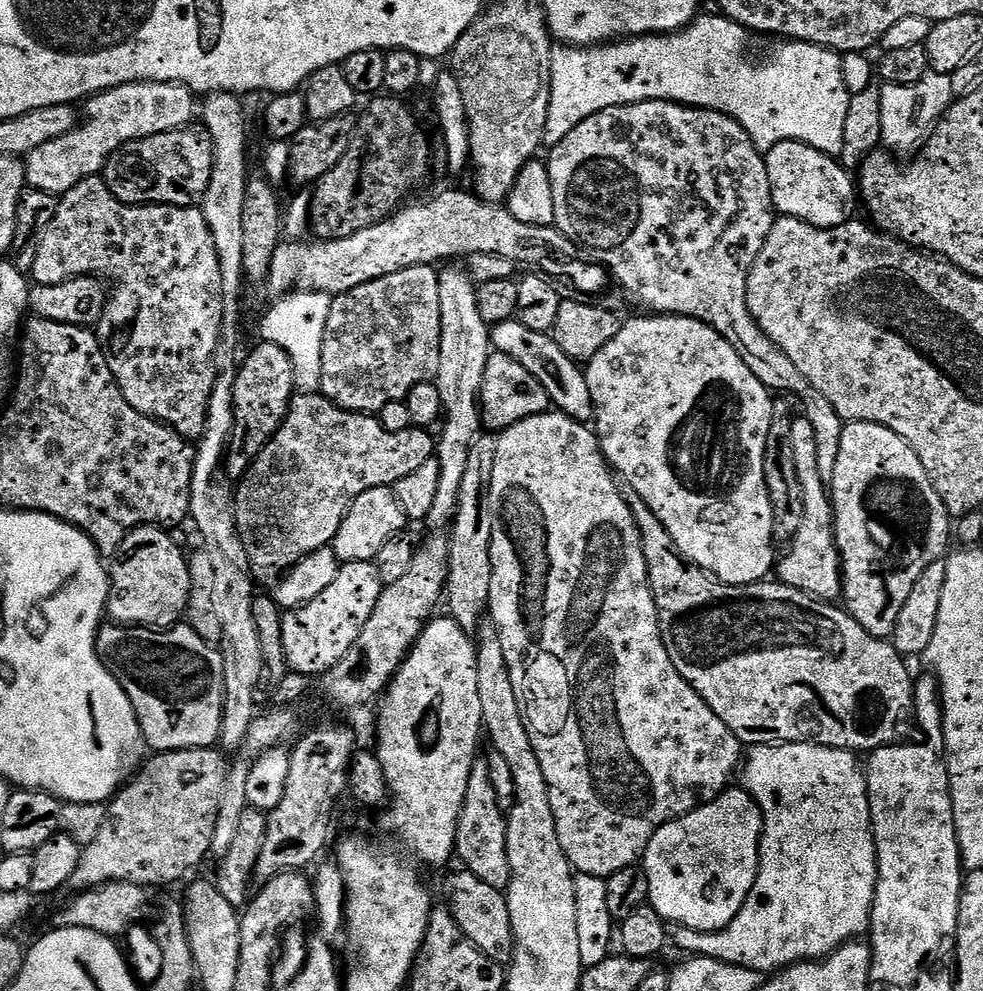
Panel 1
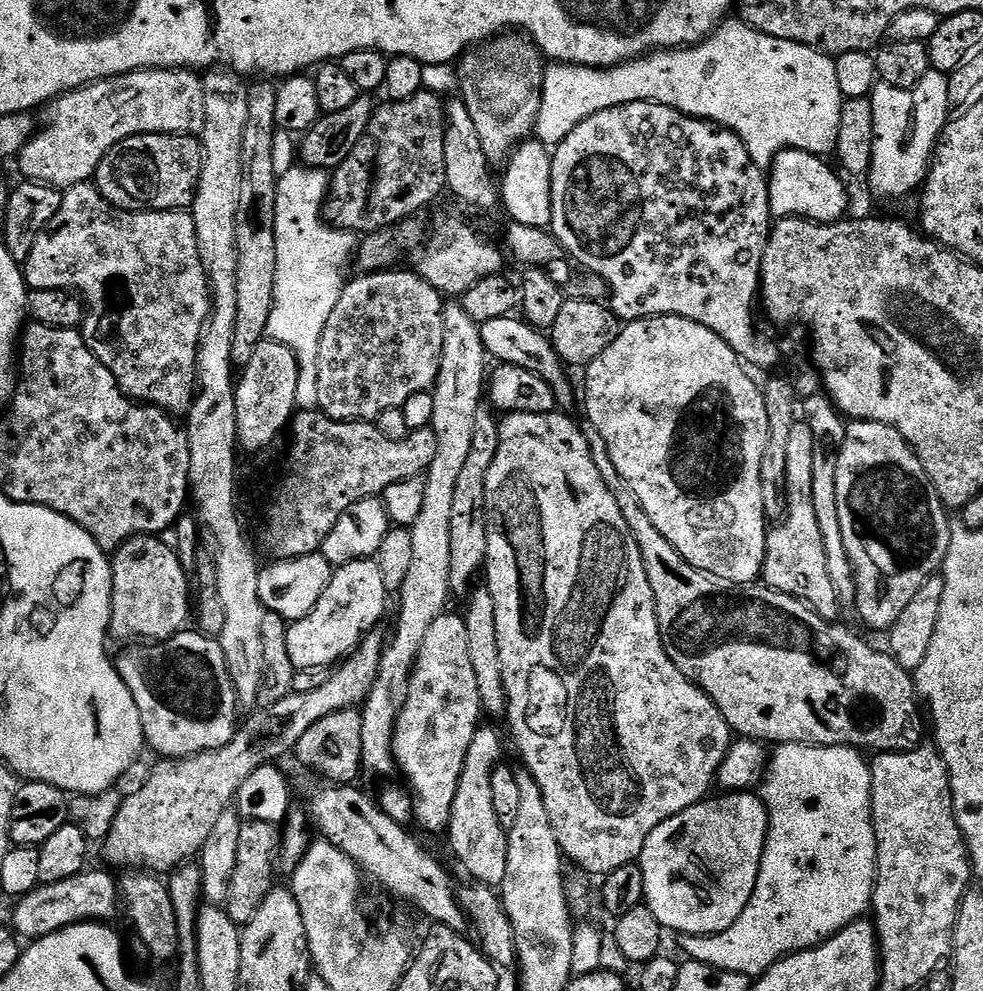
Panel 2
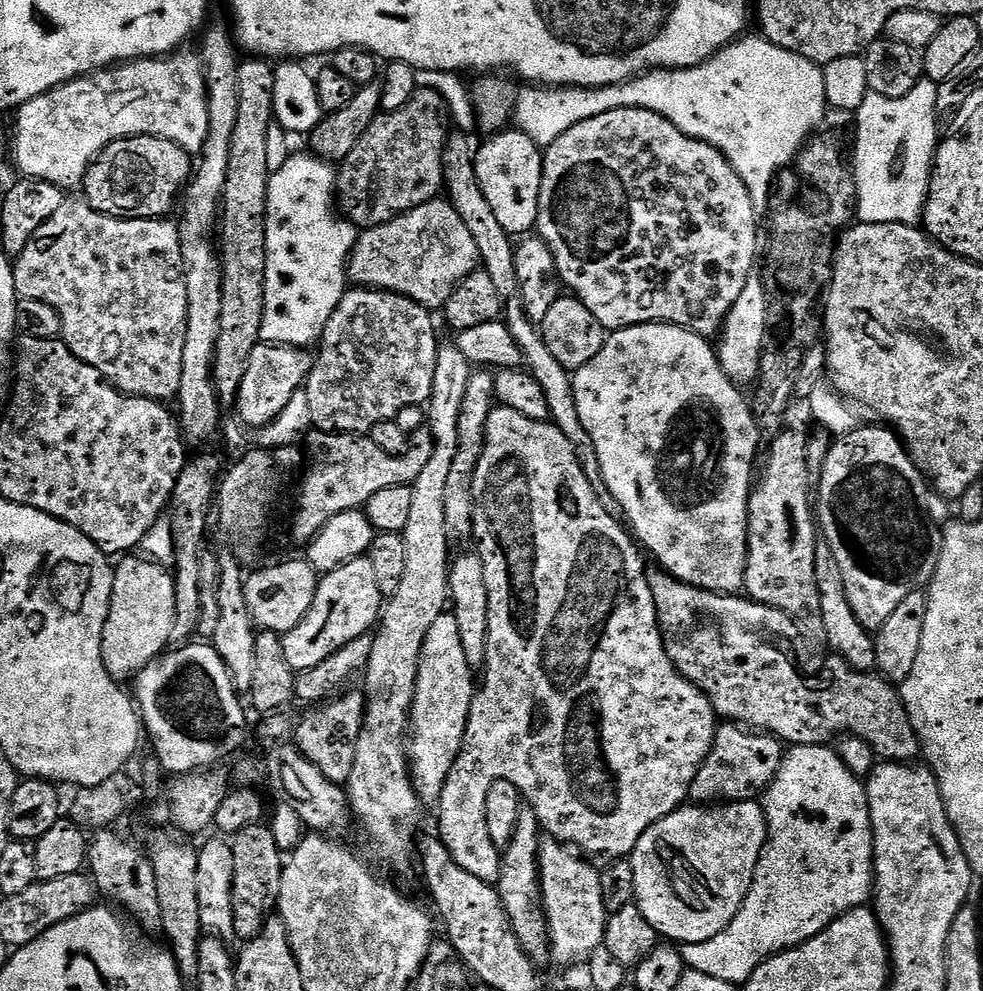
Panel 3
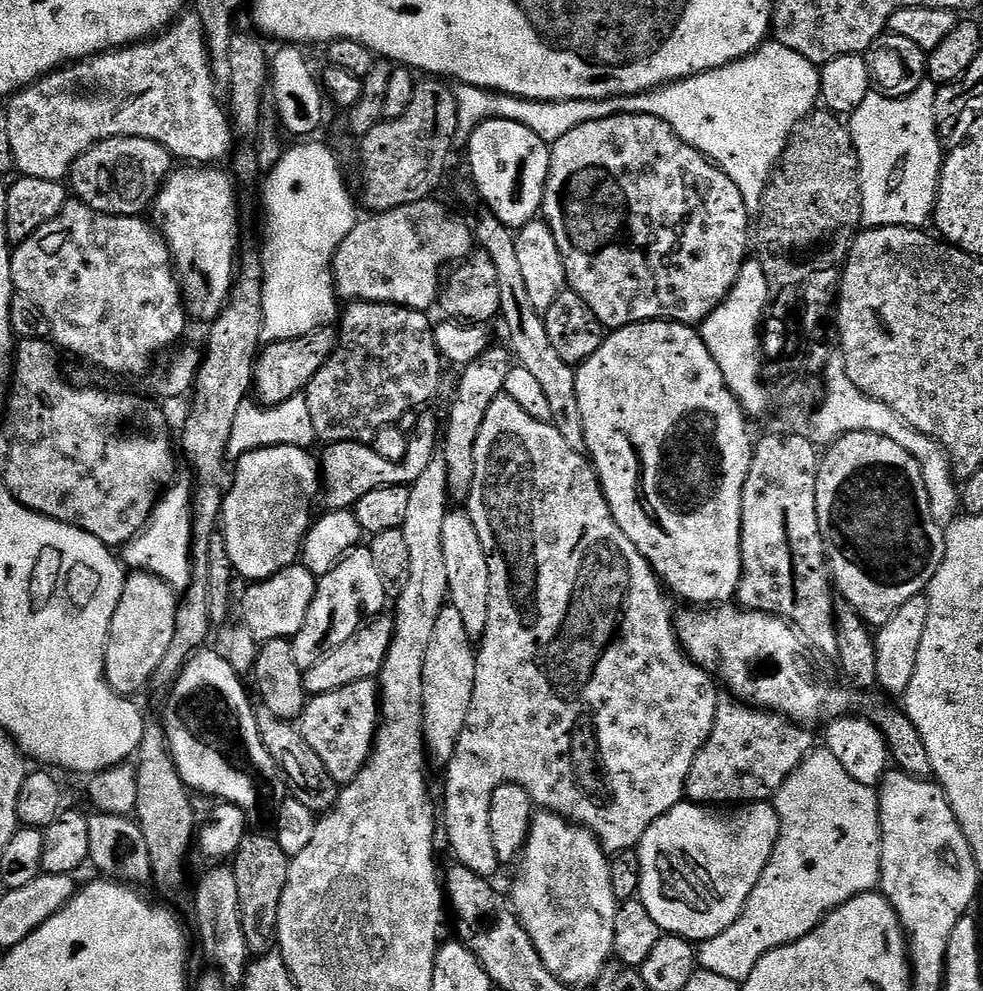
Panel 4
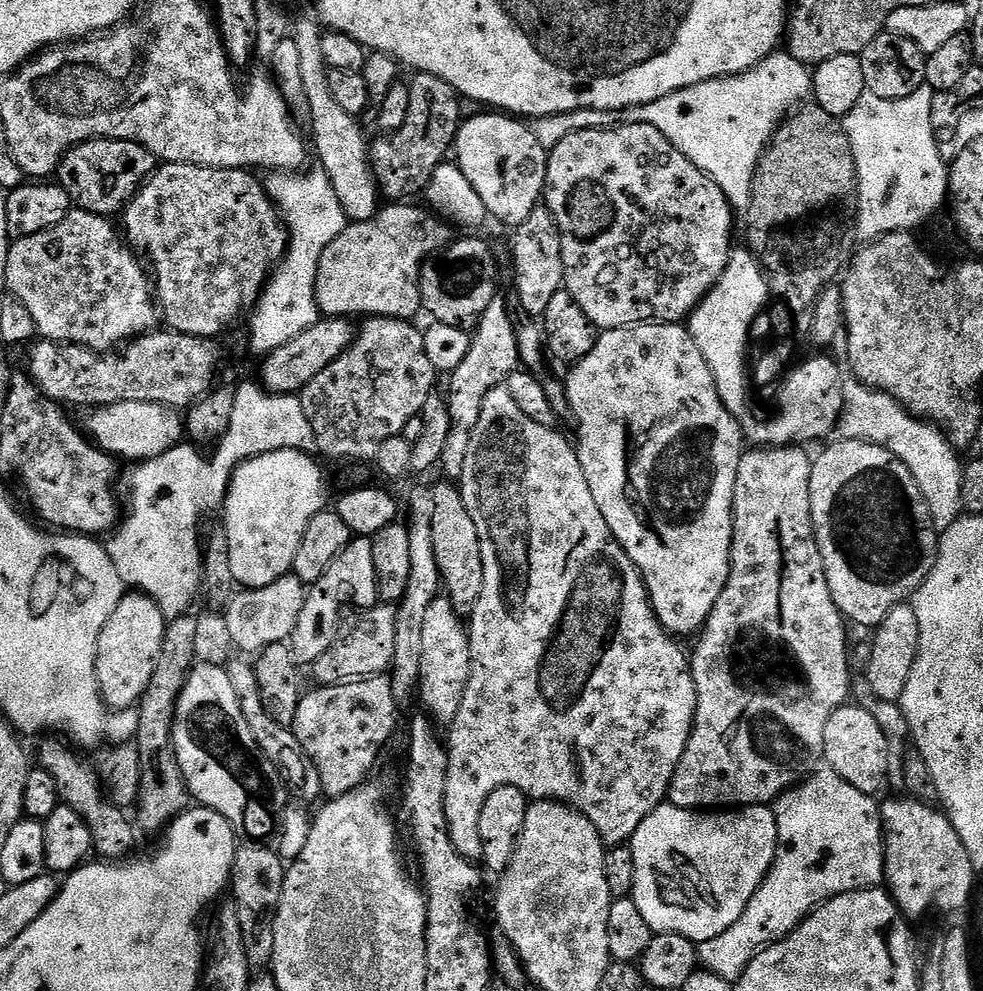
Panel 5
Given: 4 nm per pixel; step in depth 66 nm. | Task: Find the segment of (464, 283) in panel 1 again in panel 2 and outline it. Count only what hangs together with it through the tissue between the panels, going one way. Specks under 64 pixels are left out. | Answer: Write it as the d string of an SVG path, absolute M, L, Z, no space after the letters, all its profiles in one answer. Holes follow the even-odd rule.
M448 302L444 305L444 345L440 351L440 373L436 387L431 389L434 398L434 414L431 429L438 442L434 462L430 462L423 482L426 498L422 500L422 514L410 529L413 536L414 558L410 572L398 591L400 613L396 616L396 633L384 645L378 678L364 699L360 717L362 718L362 738L360 758L365 769L388 776L397 771L396 760L396 719L404 708L408 697L408 683L412 669L422 650L426 638L426 627L437 618L445 615L450 597L450 510L454 507L454 486L462 475L462 466L473 459L472 443L476 440L476 415L480 412L480 399L486 396L486 353L480 337L480 325L466 314L463 303ZM436 575L440 581L436 584ZM420 624L418 628L408 628Z

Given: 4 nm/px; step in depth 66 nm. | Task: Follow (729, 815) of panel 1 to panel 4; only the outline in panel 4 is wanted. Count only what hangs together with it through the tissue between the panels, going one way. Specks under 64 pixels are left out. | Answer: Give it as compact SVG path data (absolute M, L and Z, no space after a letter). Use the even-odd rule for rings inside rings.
M691 802L675 804L670 811L659 816L645 830L640 839L638 845L638 855L640 857L640 890L638 899L644 904L650 914L650 918L660 928L661 933L680 936L683 940L693 942L712 940L718 934L722 934L722 930L729 928L742 914L742 910L746 906L746 902L750 898L750 894L754 890L758 878L762 878L762 870L766 870L766 862L770 862L770 854L774 850L779 833L780 823L778 822L778 814L776 813L775 807L768 802L742 804L733 807L731 810L713 810L711 807L701 806Z

